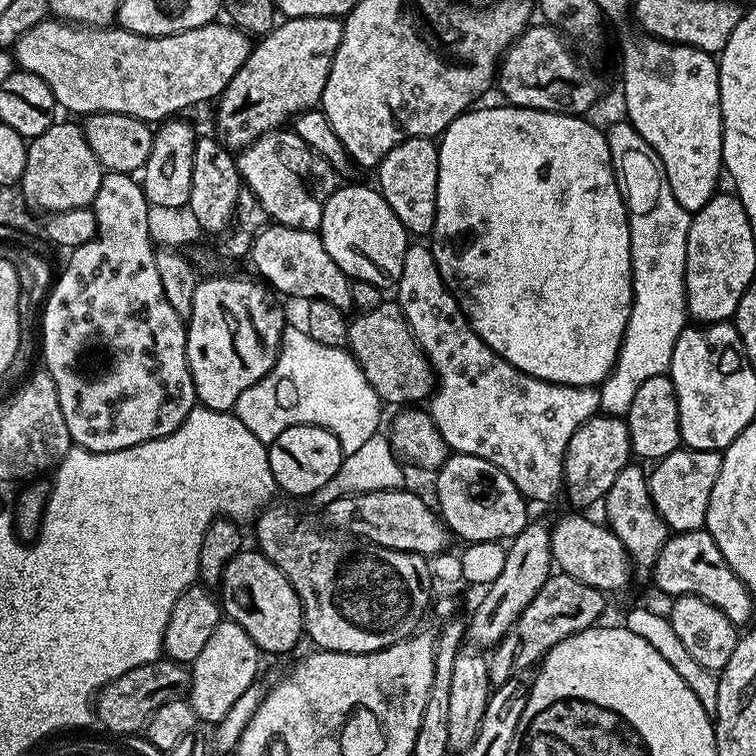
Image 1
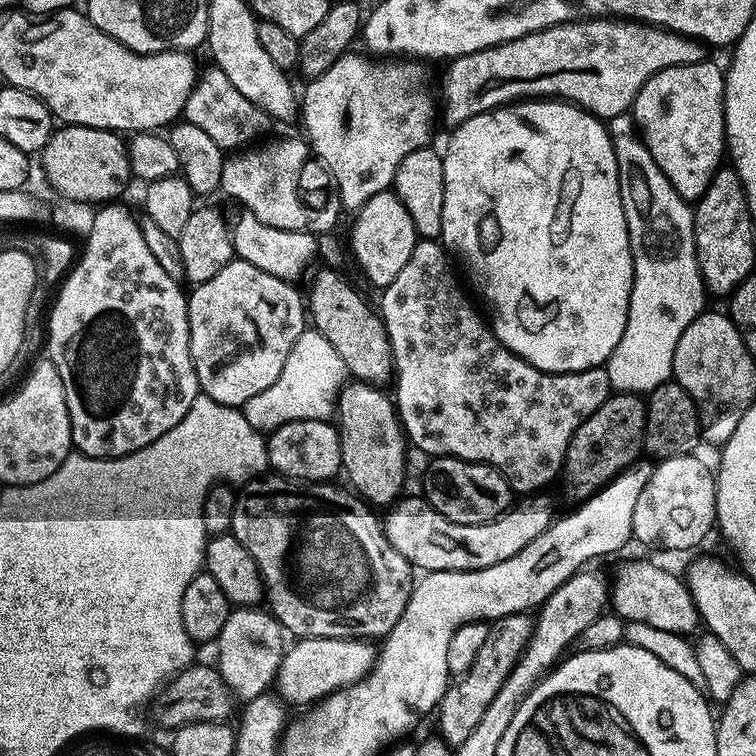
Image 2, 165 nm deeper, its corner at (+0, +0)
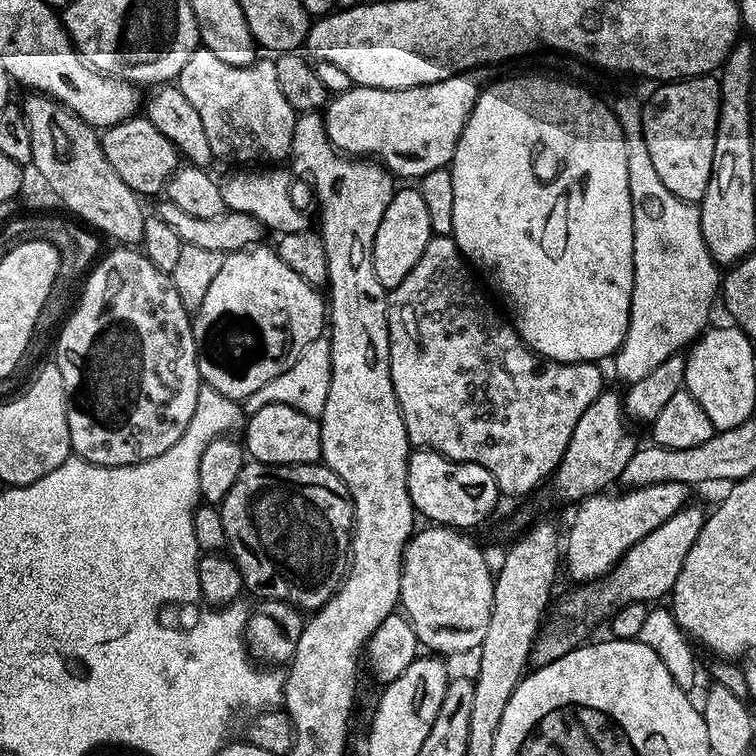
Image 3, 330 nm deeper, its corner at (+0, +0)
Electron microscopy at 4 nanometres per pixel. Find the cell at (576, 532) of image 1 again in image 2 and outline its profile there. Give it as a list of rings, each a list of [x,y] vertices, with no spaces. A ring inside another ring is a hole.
[[[636,560],[624,568],[610,584],[610,608],[625,622],[646,622],[658,630],[670,630],[670,634],[691,637],[692,631],[701,627],[698,606],[690,594],[687,583],[672,572],[651,564],[648,560]]]

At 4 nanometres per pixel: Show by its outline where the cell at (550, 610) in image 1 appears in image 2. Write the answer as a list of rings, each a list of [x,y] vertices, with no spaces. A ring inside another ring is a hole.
[[[522,612],[510,614],[506,618],[495,621],[489,627],[486,642],[482,642],[482,650],[478,650],[478,658],[474,658],[474,664],[470,666],[470,670],[449,683],[434,716],[434,720],[440,723],[438,735],[449,746],[466,742],[466,738],[474,734],[474,726],[478,726],[482,714],[486,714],[486,706],[494,702],[494,694],[502,690],[502,682],[506,682],[510,670],[520,660],[520,655],[532,636],[533,623],[533,617]]]

